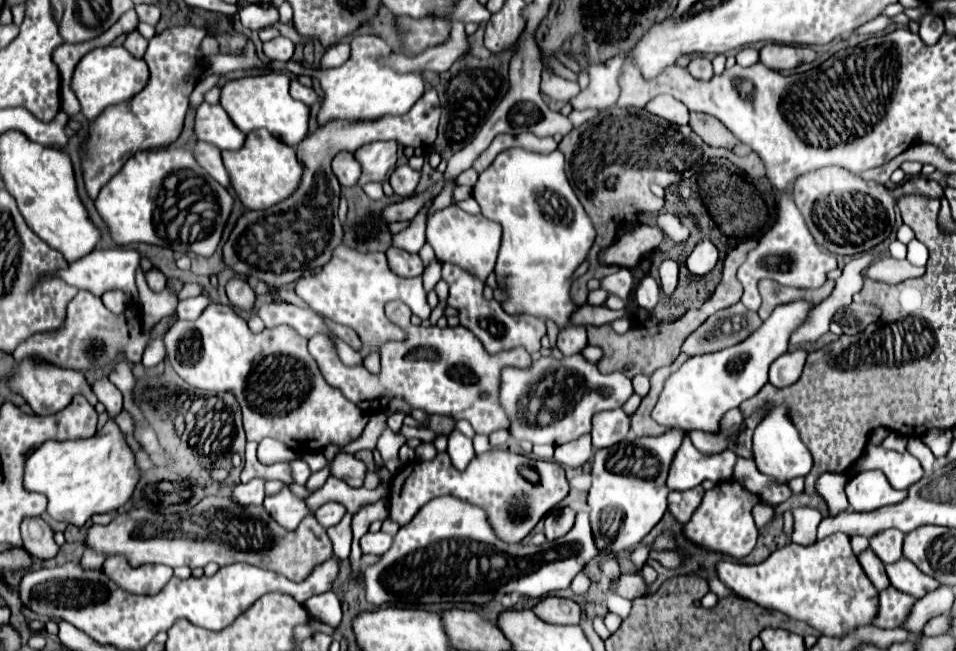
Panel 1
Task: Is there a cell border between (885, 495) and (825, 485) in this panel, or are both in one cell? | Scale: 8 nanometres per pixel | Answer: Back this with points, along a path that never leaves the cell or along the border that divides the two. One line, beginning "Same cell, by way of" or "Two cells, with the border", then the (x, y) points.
Two cells, with the border (849, 475), (849, 481), (846, 483), (845, 486), (845, 492), (846, 497), (850, 502), (851, 510)

